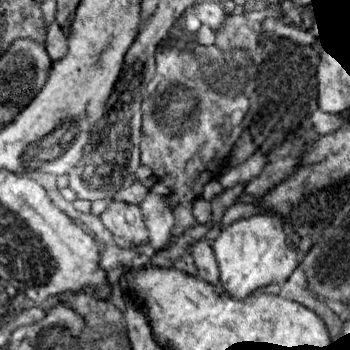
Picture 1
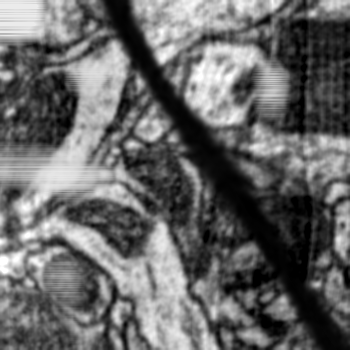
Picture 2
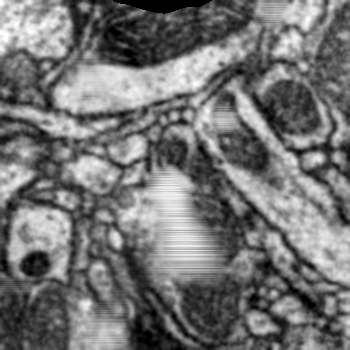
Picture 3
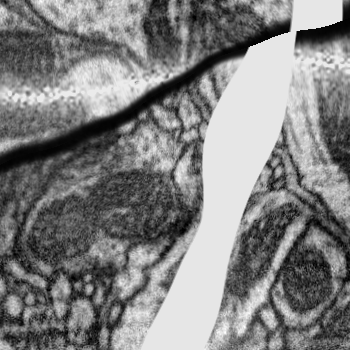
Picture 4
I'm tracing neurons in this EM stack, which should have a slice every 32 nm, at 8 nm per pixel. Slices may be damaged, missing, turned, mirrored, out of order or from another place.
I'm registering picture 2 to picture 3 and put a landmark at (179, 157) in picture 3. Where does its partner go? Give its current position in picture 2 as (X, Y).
(159, 171)

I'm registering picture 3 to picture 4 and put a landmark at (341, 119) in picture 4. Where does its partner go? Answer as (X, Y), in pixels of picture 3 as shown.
(140, 44)

